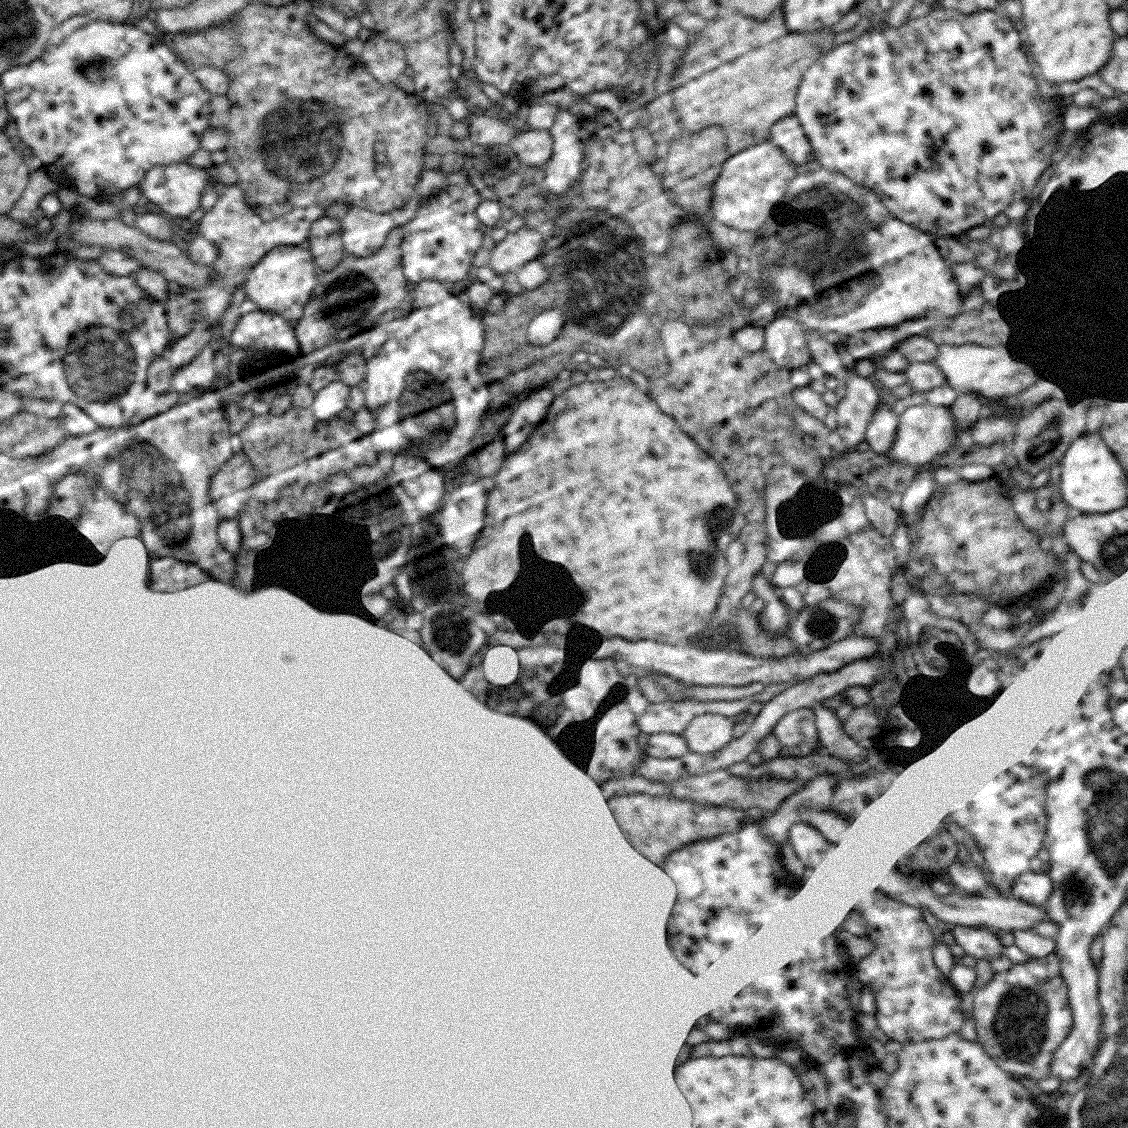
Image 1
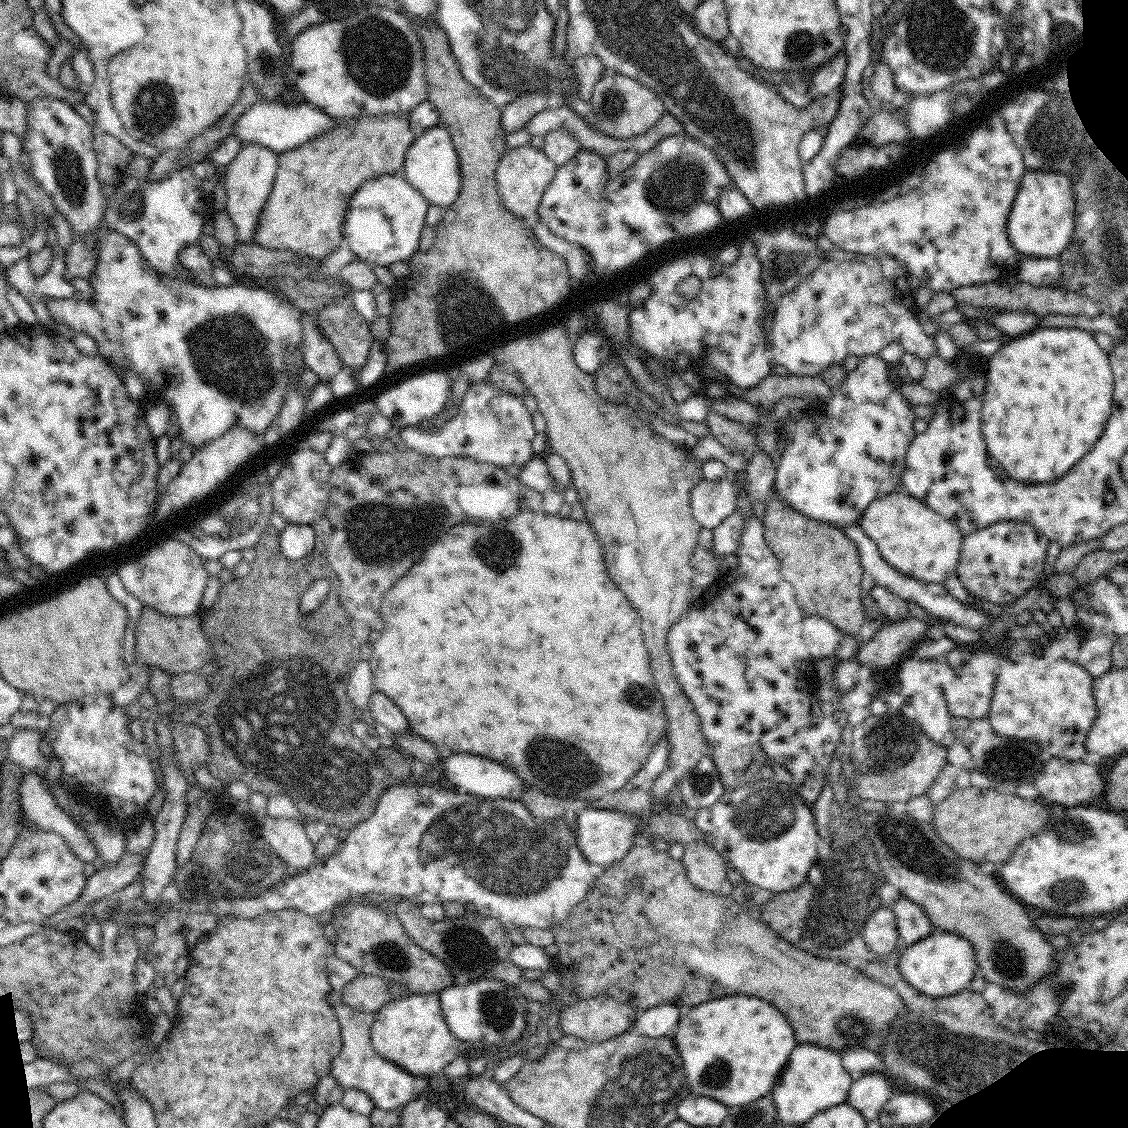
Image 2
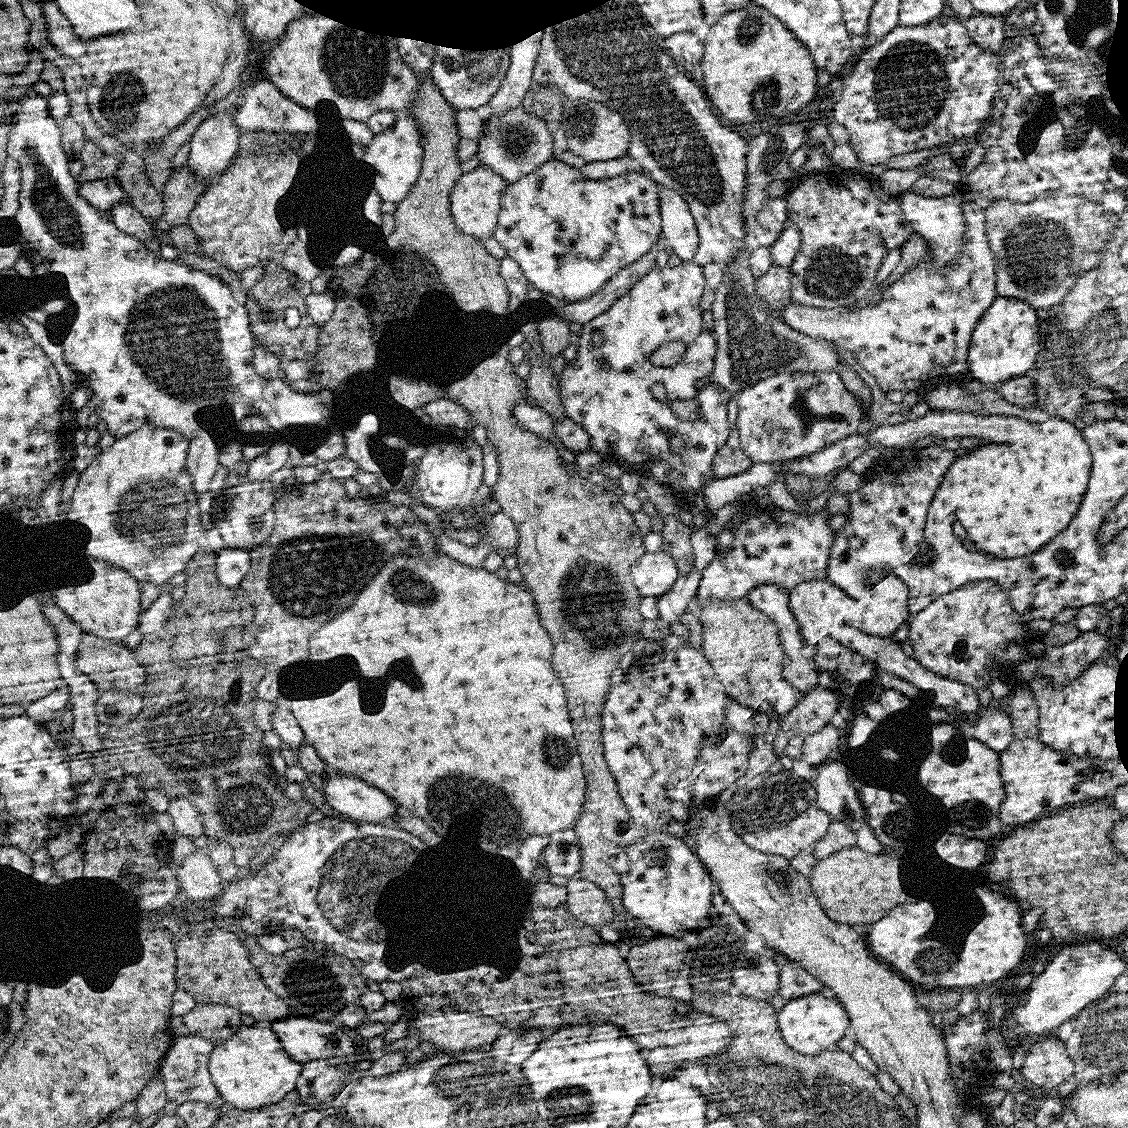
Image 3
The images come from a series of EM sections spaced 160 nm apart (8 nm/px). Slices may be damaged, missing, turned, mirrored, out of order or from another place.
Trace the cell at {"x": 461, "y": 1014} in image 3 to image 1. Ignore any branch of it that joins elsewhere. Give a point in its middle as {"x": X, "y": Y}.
{"x": 230, "y": 488}

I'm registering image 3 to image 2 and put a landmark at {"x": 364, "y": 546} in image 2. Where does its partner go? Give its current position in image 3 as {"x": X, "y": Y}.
{"x": 300, "y": 580}

